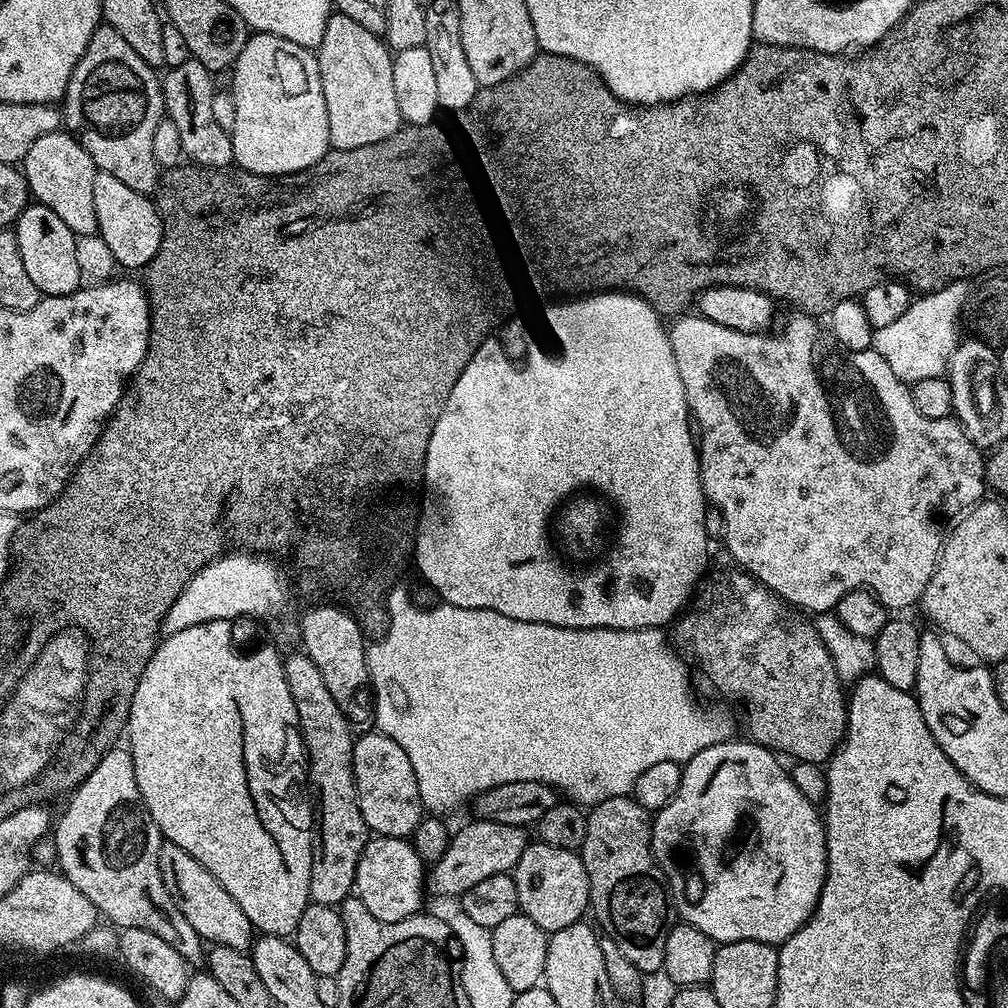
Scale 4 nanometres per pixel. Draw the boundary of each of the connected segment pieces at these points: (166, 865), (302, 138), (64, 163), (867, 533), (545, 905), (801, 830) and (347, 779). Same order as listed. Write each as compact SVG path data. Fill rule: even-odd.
M169 843L161 847L160 869L166 882L166 890L170 890L170 894L176 897L176 904L182 910L182 914L186 914L186 922L190 922L190 926L198 930L201 940L209 945L221 944L239 952L251 949L254 943L254 929L250 918L242 914L242 906L238 906L238 902L234 902L234 898L230 898L230 894L222 890L218 878L214 878L210 870L206 870L197 860L190 858L186 850Z
M269 32L249 35L230 69L232 158L245 172L288 176L318 162L330 150L330 118L322 94L316 52Z
M67 130L51 132L38 138L22 161L22 175L28 183L31 199L54 210L54 214L58 214L58 218L70 226L76 237L97 235L94 214L94 178L97 171L90 154Z
M699 314L681 315L673 323L677 324L670 328L678 374L682 374L682 386L688 399L688 411L691 419L698 425L700 481L707 503L716 504L721 518L724 519L724 544L743 571L749 572L788 606L797 604L808 612L828 614L835 609L839 600L846 598L846 594L859 588L867 589L878 597L880 603L889 610L908 608L911 604L919 605L920 598L934 574L936 559L940 557L940 550L946 539L944 523L951 516L963 517L985 495L985 457L981 449L964 433L964 428L957 419L947 416L931 420L922 415L914 406L911 387L900 380L894 370L890 370L886 358L882 358L874 350L832 352L832 333L822 326L817 317L807 314L792 315L796 316L785 322L781 332L743 332L708 320Z
M539 842L529 843L522 858L518 858L511 878L518 890L520 912L546 933L566 930L566 926L581 923L589 911L590 882L579 851L562 850Z
M733 738L714 746L706 746L706 750L698 750L698 754L694 754L694 758L690 758L687 764L683 765L682 786L678 786L678 794L674 794L674 798L666 807L655 813L652 822L652 857L656 859L661 868L667 870L668 891L672 897L675 911L683 923L702 930L702 934L715 940L717 945L749 940L750 942L766 942L773 946L779 946L785 940L789 940L812 917L818 898L822 894L822 886L828 873L824 822L821 809L817 805L811 804L801 794L798 786L794 786L789 769L783 768L776 761L779 760L777 753L773 752L771 748L763 748L762 745L755 744L751 738L743 739ZM684 856L689 856L692 859L692 868L696 871L696 876L691 876L690 873L683 872L680 868L672 868L675 864L682 863Z
M297 650L293 656L285 655L283 661L286 686L290 686L290 698L294 698L300 733L304 736L308 779L314 793L314 812L318 817L312 837L310 900L313 904L339 906L353 895L358 862L370 839L370 831L359 809L356 778L352 769L354 729L342 710L338 710L338 702L334 702L326 681L322 679L322 670L314 666L311 658Z

